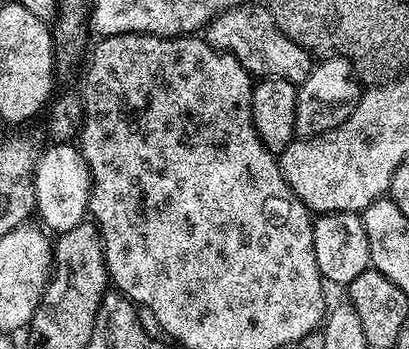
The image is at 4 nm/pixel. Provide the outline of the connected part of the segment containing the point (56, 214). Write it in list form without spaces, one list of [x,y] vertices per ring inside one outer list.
[[[52,143],[49,146],[49,149],[45,148],[41,152],[40,160],[36,162],[35,212],[38,217],[40,213],[41,219],[39,218],[39,220],[53,234],[59,235],[78,227],[78,223],[85,220],[88,213],[88,197],[92,194],[92,176],[86,159],[80,154],[80,150],[75,144]]]

